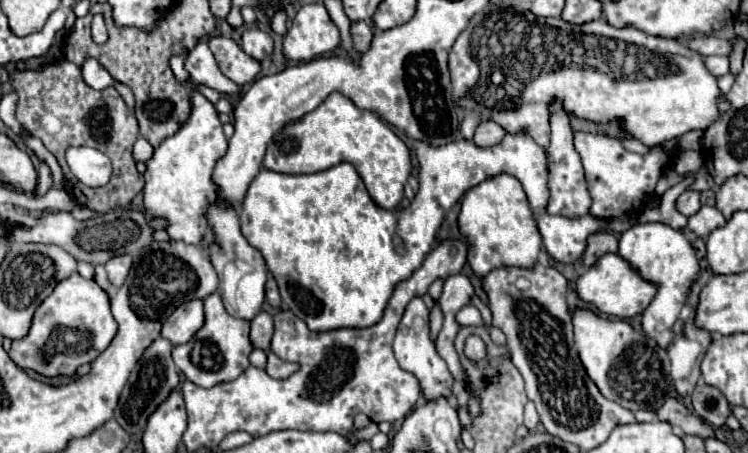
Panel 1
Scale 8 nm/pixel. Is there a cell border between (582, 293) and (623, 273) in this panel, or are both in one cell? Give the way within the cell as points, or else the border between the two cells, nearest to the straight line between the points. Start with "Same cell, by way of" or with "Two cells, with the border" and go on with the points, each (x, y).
Same cell, by way of (604, 282)

